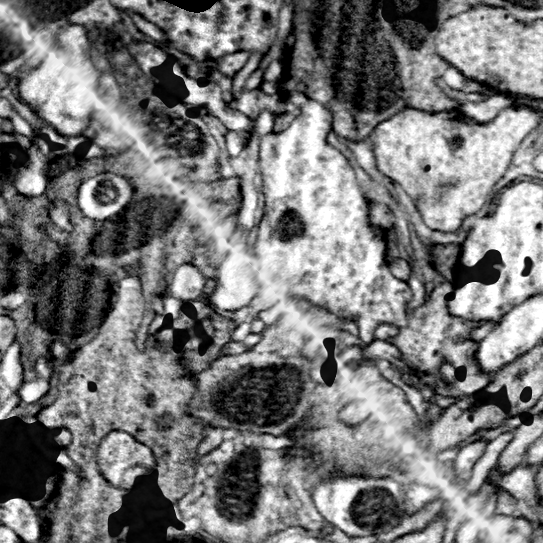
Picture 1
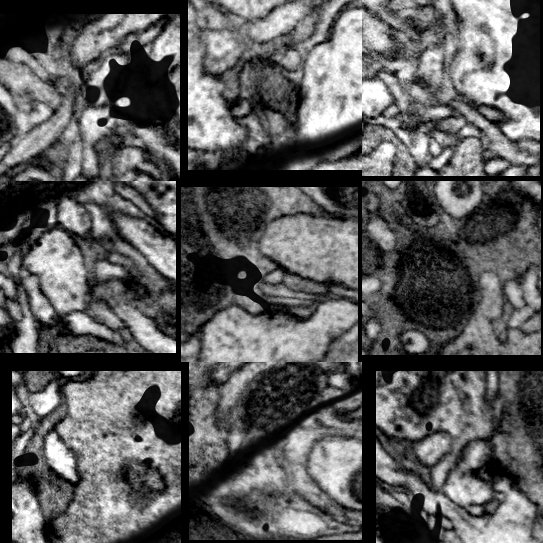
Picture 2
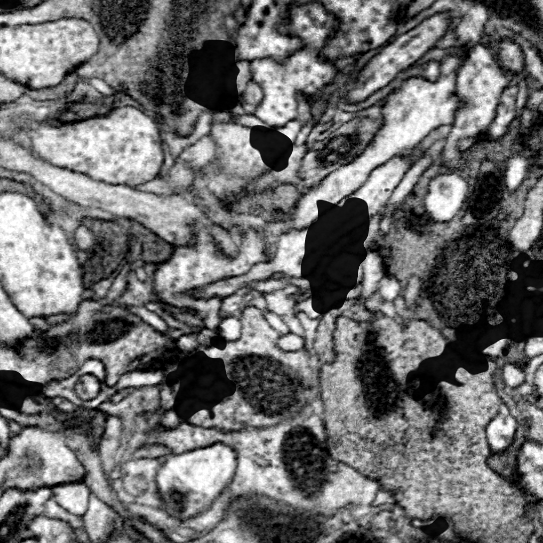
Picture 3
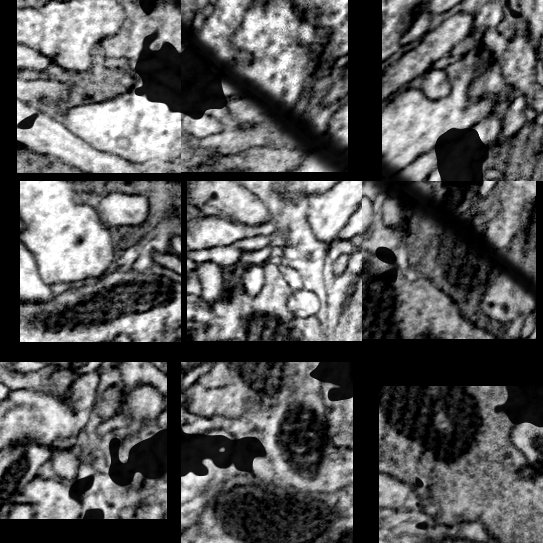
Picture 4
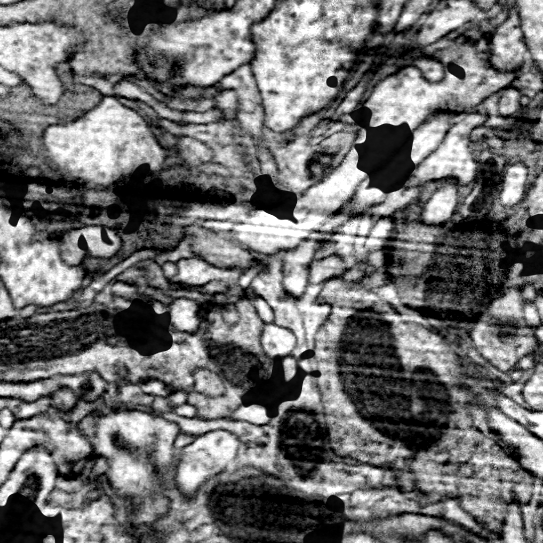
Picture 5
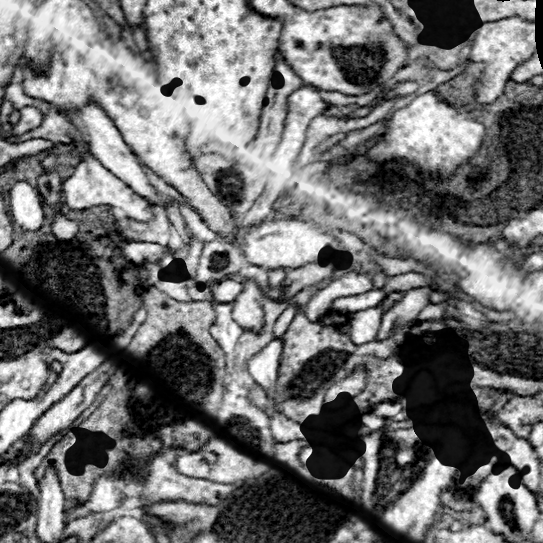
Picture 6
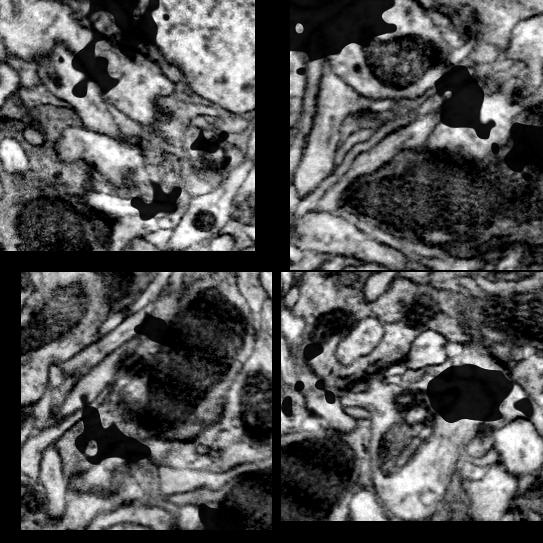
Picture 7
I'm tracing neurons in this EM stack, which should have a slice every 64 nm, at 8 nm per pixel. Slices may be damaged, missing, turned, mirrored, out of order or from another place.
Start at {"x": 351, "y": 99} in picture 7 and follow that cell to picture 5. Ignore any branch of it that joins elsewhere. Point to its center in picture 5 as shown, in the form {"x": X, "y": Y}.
{"x": 226, "y": 101}

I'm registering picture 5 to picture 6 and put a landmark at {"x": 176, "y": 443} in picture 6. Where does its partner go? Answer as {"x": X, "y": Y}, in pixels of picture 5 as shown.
{"x": 388, "y": 454}

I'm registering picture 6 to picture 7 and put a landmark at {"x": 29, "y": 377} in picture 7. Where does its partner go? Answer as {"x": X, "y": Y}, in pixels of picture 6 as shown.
{"x": 33, "y": 376}

